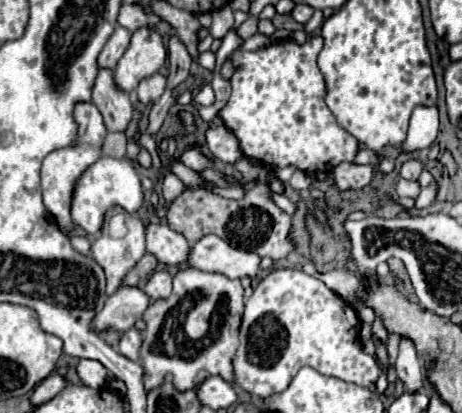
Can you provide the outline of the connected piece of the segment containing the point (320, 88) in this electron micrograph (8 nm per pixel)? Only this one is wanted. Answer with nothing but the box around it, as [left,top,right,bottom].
[218,36,358,176]

